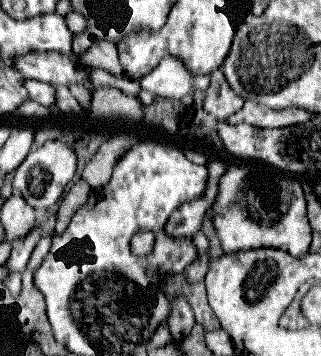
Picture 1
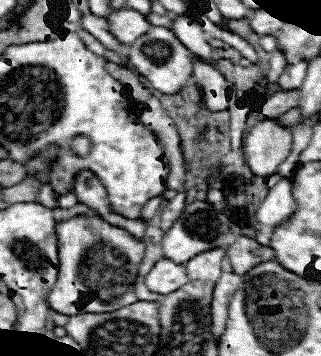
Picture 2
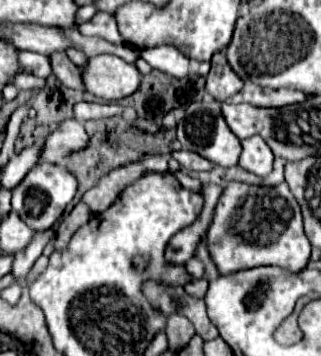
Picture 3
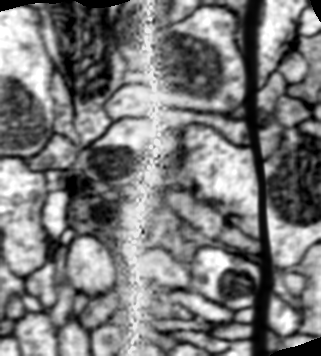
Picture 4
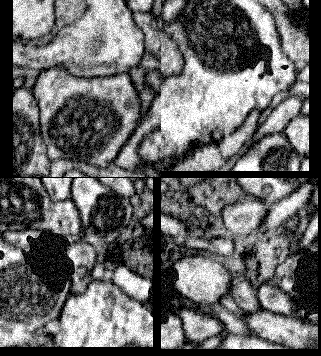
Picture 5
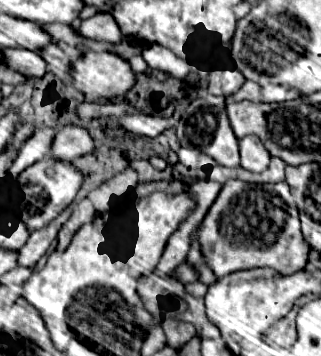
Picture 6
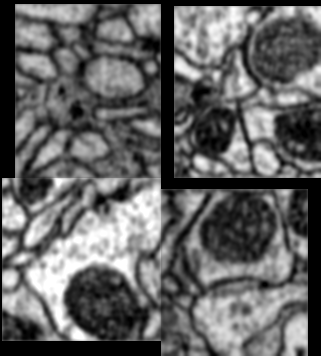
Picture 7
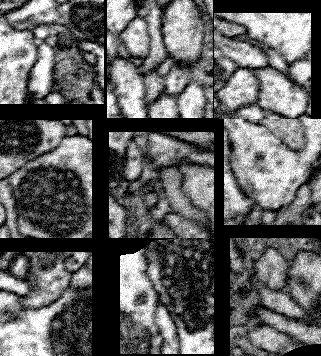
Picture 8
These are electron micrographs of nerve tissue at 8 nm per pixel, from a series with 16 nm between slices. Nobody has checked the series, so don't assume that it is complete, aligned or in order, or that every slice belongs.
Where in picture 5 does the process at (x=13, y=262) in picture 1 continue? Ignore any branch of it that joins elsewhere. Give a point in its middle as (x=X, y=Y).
(x=281, y=113)

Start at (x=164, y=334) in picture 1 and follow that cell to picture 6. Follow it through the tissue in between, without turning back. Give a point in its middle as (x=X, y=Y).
(x=156, y=340)

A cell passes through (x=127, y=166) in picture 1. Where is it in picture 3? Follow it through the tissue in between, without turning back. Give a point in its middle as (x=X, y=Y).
(x=94, y=301)

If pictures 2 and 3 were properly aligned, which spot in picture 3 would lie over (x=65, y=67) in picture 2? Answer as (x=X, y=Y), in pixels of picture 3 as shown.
(x=66, y=290)

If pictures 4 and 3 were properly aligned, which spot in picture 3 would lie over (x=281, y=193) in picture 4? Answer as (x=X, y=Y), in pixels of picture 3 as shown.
(x=102, y=296)

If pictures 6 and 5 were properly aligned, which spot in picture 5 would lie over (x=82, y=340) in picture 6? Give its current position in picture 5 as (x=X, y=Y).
(x=244, y=19)

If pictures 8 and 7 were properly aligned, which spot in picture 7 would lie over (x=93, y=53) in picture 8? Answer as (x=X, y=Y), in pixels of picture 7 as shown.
(x=183, y=120)

